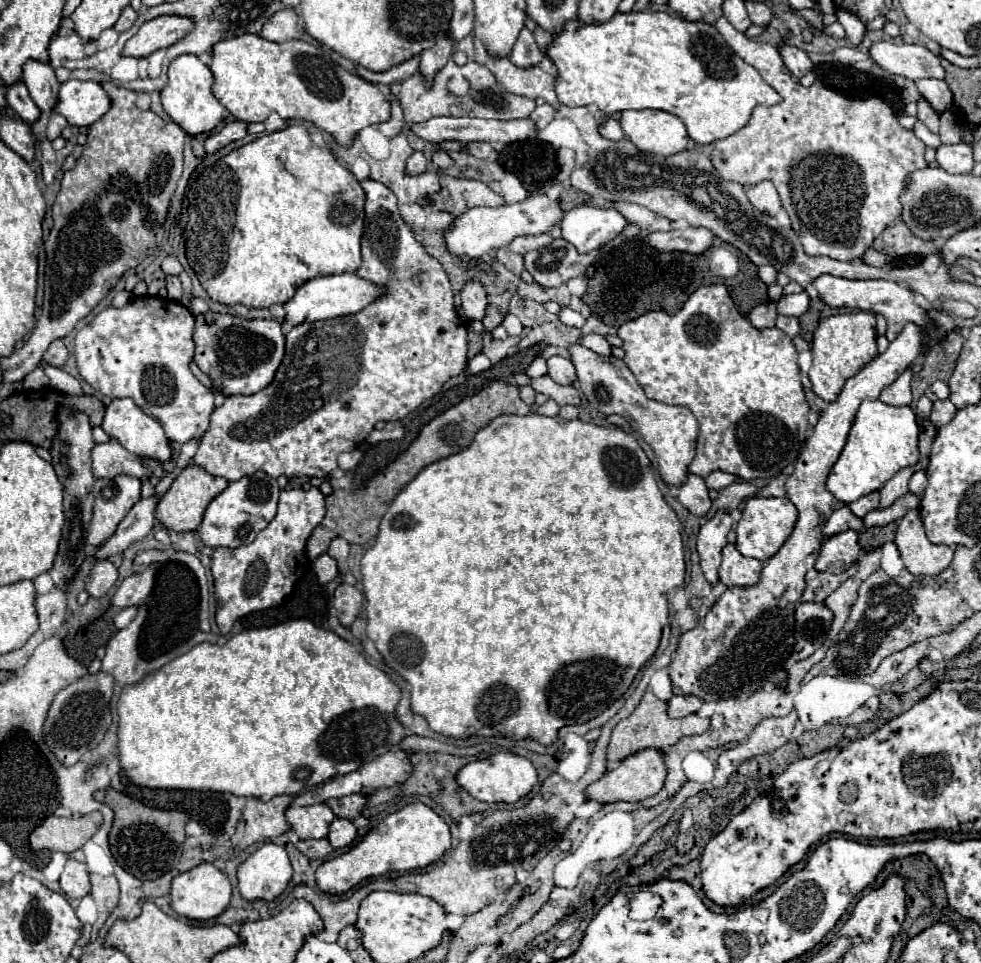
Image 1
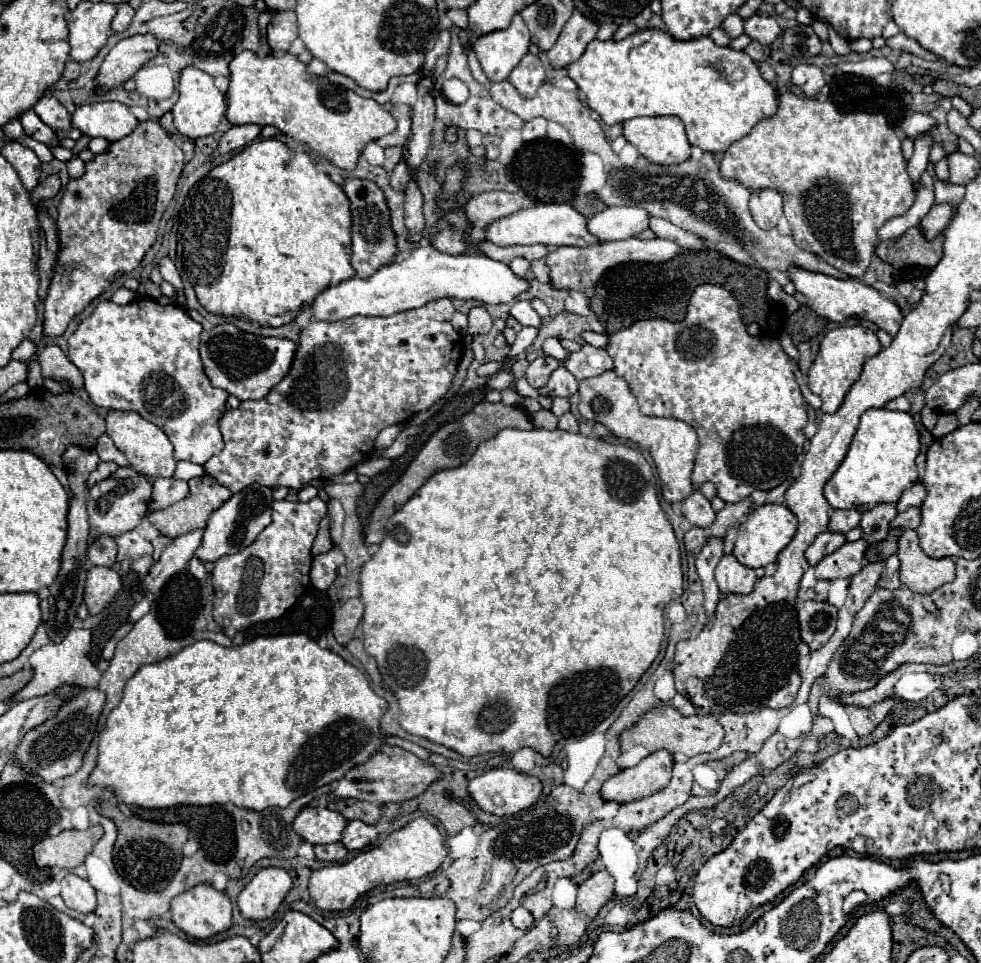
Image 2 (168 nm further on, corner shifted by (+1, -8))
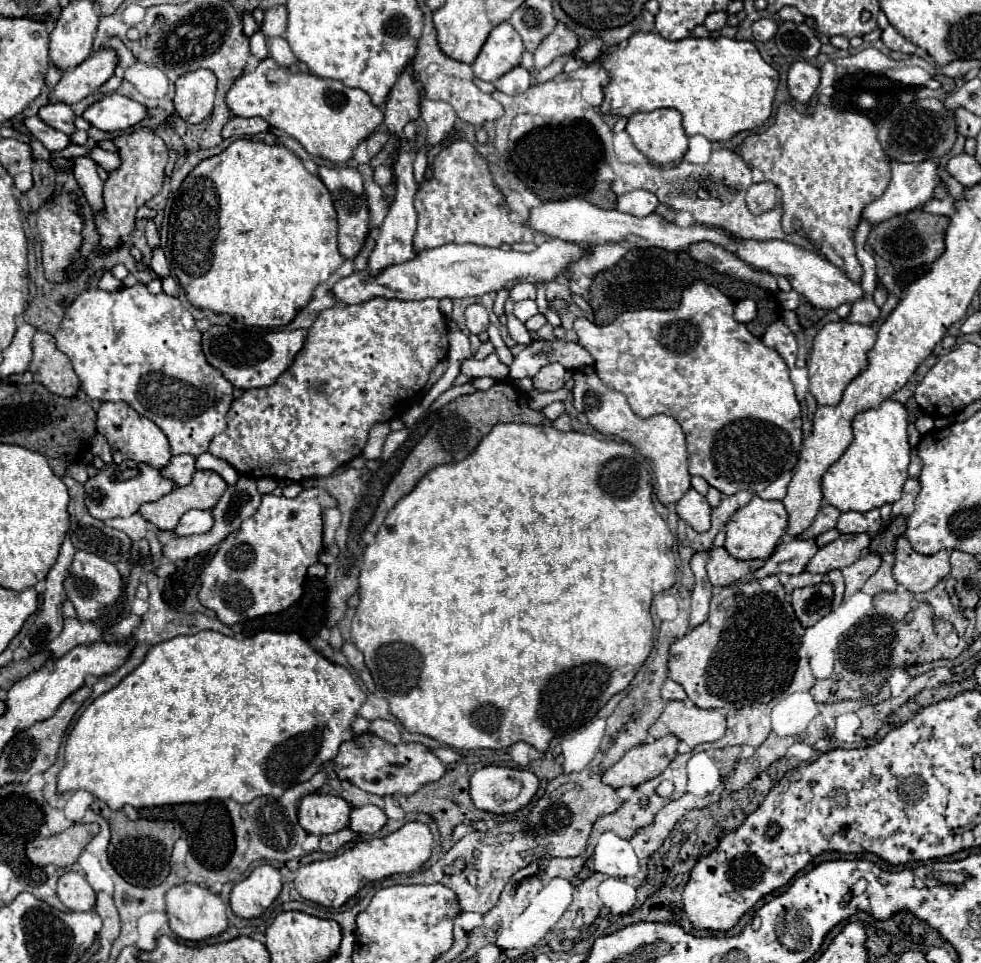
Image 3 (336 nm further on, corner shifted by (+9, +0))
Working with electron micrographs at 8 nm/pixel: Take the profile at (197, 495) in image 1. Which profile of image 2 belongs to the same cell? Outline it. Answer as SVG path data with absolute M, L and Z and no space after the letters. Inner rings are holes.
M211 476L191 478L189 488L191 488L189 498L179 500L169 508L153 510L147 514L149 522L163 536L177 538L185 532L191 532L193 528L205 528L209 514L231 498L231 490Z

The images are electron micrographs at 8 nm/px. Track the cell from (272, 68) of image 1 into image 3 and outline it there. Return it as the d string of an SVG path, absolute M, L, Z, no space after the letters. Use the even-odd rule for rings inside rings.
M273 58L261 60L253 72L245 72L239 78L235 78L225 96L225 102L235 116L241 116L241 118L259 116L267 120L273 128L283 130L289 136L297 138L311 156L321 156L335 164L347 162L353 156L353 150L359 146L359 142L371 136L375 128L383 122L383 110L371 102L367 92L357 90L357 88L347 88L339 80L319 78L319 76L303 74L303 72L291 74L289 68L281 68Z

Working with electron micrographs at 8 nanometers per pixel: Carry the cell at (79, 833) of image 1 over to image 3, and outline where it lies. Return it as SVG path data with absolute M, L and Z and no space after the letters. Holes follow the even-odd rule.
M75 824L61 834L53 834L49 838L39 836L27 844L27 858L35 866L55 864L67 868L77 862L81 850L97 832L99 832L97 824Z

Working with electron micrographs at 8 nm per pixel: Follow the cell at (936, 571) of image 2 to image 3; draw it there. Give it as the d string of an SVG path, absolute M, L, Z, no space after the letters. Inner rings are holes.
M905 536L897 538L893 578L909 592L927 592L949 574L949 550L933 556L917 554Z

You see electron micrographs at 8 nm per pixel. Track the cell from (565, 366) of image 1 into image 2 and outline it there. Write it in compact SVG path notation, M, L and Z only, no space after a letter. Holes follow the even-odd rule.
M557 368L551 374L551 378L549 378L545 388L547 388L549 396L553 396L553 398L555 396L569 398L569 396L573 396L577 392L577 380L575 380L575 376L567 368Z

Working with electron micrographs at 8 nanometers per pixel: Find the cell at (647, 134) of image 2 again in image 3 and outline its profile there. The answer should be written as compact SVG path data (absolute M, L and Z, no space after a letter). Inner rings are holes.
M673 108L637 112L629 116L625 130L633 144L659 164L679 160L687 152L689 140L681 126L681 114Z

